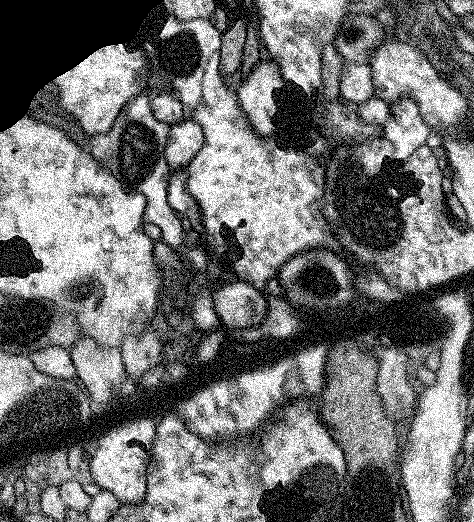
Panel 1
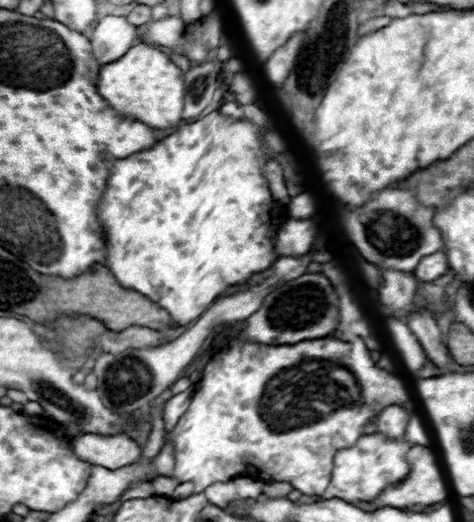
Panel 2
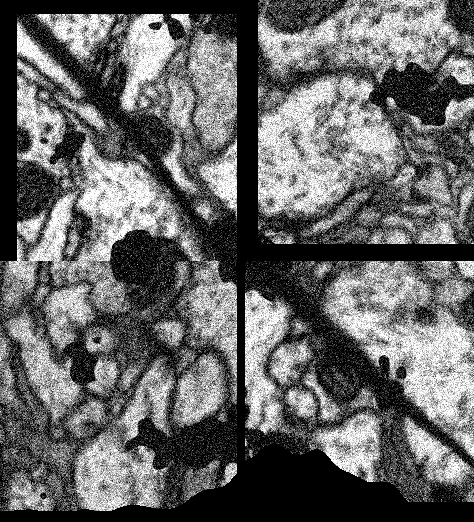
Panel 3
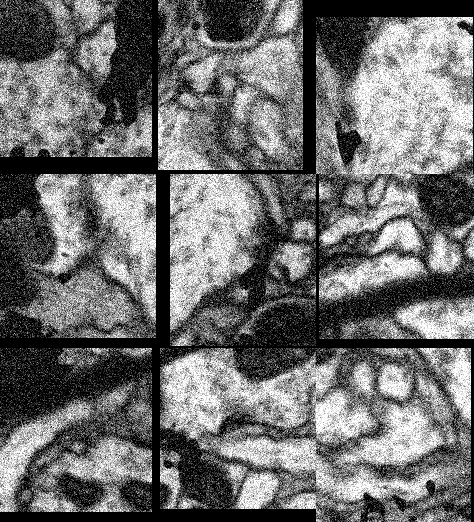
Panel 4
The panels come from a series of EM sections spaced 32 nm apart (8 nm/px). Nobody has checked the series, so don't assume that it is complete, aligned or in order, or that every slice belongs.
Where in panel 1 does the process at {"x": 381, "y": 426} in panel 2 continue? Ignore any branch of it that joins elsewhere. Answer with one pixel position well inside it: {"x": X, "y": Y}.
{"x": 372, "y": 111}

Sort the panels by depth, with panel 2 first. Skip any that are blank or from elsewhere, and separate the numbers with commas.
2, 4, 3, 1

